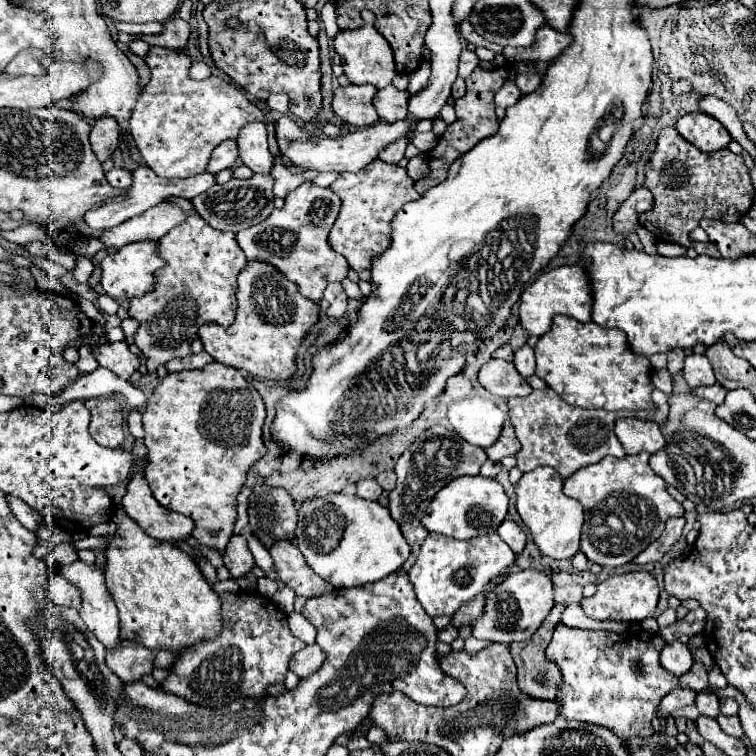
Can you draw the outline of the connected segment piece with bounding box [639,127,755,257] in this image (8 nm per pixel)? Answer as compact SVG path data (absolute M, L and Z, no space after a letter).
M665 127L659 137L657 137L657 147L655 153L651 157L651 161L645 167L645 181L643 187L647 187L653 193L653 209L643 213L639 217L639 223L653 233L653 237L657 241L663 243L677 243L683 247L693 247L697 253L705 253L705 255L713 255L719 257L719 251L715 247L709 247L707 243L699 243L693 241L689 237L689 233L699 227L701 219L719 219L719 221L741 221L741 217L751 209L753 199L755 199L755 189L749 181L749 169L743 163L741 155L731 153L729 149L721 149L717 153L701 153L693 143L685 141L675 127Z

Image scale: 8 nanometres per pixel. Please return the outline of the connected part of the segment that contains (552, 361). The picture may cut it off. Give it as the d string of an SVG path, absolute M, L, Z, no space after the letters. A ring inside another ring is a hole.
M555 315L553 327L539 337L535 345L535 357L537 357L537 377L541 377L559 397L563 397L569 405L587 407L587 409L615 409L627 410L651 410L651 363L647 357L639 357L635 353L629 353L625 333L619 329L605 329L597 323L581 323L573 317Z

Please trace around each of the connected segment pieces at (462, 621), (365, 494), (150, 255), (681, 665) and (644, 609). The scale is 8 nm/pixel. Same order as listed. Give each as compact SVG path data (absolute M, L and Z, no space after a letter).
M501 577L493 579L477 597L473 597L473 601L469 601L469 603L461 605L461 609L457 609L457 613L455 613L453 619L451 619L451 623L455 625L455 629L461 629L461 625L469 625L469 627L471 627L471 625L485 613L485 595L487 595L497 583L501 583Z
M363 479L357 483L357 495L369 501L377 501L381 497L383 489L379 487L379 483L375 479Z
M141 241L141 243L131 243L121 247L115 255L109 253L103 261L101 261L101 269L103 269L103 277L101 277L101 285L103 291L113 297L113 299L133 299L139 295L145 295L149 291L155 289L155 273L165 267L165 261L159 257L157 253L157 243L153 241Z
M673 641L673 643L669 643L669 645L663 647L663 651L661 651L661 665L669 673L673 673L673 675L679 677L679 675L683 675L685 671L691 669L693 655L691 655L691 651L689 651L687 645L683 645L681 641Z
M631 571L625 575L607 577L597 585L597 593L589 599L581 599L581 609L587 617L593 619L619 619L619 621L641 621L653 615L659 599L659 587L651 573L647 571Z

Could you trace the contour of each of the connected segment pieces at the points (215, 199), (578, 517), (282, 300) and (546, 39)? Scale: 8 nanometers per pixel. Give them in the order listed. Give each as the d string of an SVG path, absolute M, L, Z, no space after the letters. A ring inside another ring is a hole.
M253 175L251 179L231 179L223 185L213 185L205 193L197 195L193 199L193 205L197 213L213 225L213 229L231 231L237 233L241 229L253 227L261 221L265 221L273 211L273 183L275 179L271 175Z
M537 467L523 473L517 483L517 511L529 527L539 551L551 559L571 559L579 551L579 537L583 527L583 505L565 497L561 491L563 479L553 467Z
M247 261L245 269L239 273L235 297L237 297L237 313L235 313L235 321L229 327L221 327L213 323L201 325L199 339L203 341L203 349L215 361L223 365L231 365L249 375L265 377L271 381L289 379L295 373L295 355L301 345L301 339L319 319L319 305L315 301L309 301L307 297L301 297L301 293L297 293L297 285L289 283L289 279L283 273L277 273L273 265L265 265L263 261Z
M543 25L537 31L537 43L533 47L505 47L503 57L507 61L553 61L569 43L571 35L569 33L559 33L549 25Z

